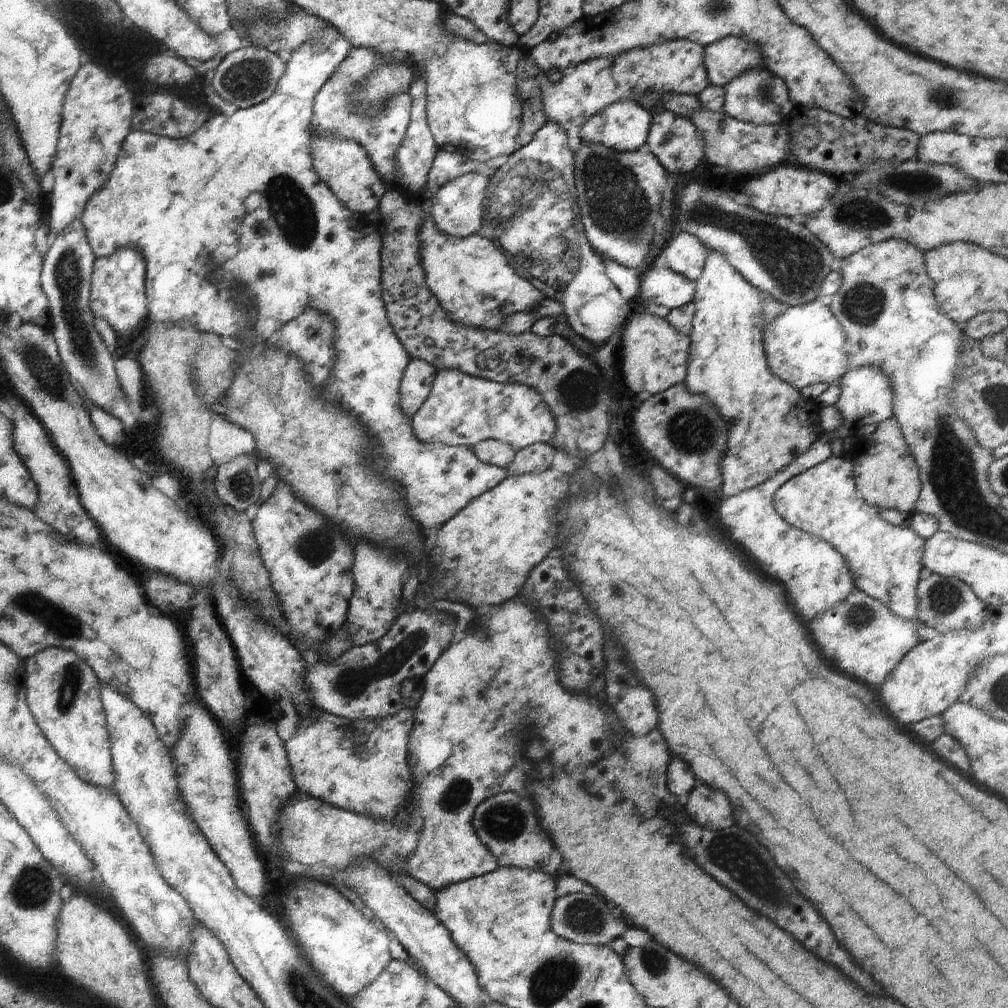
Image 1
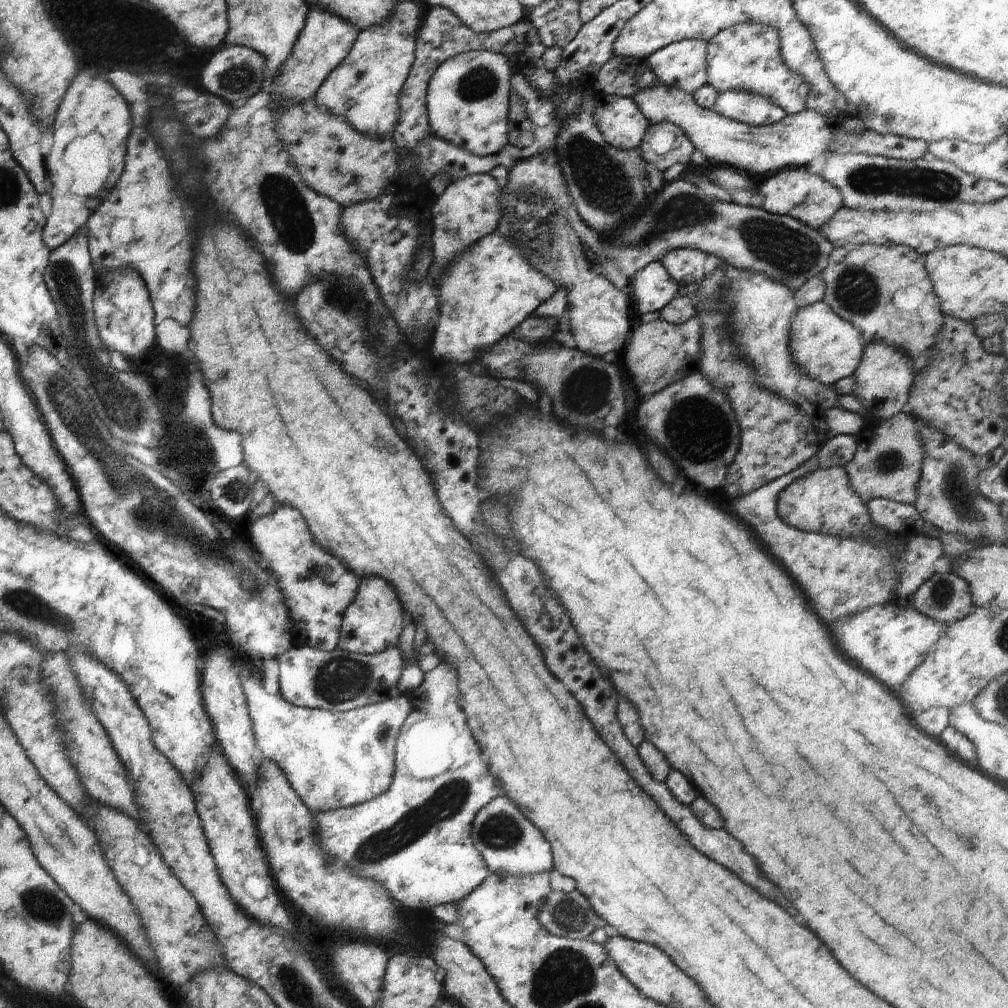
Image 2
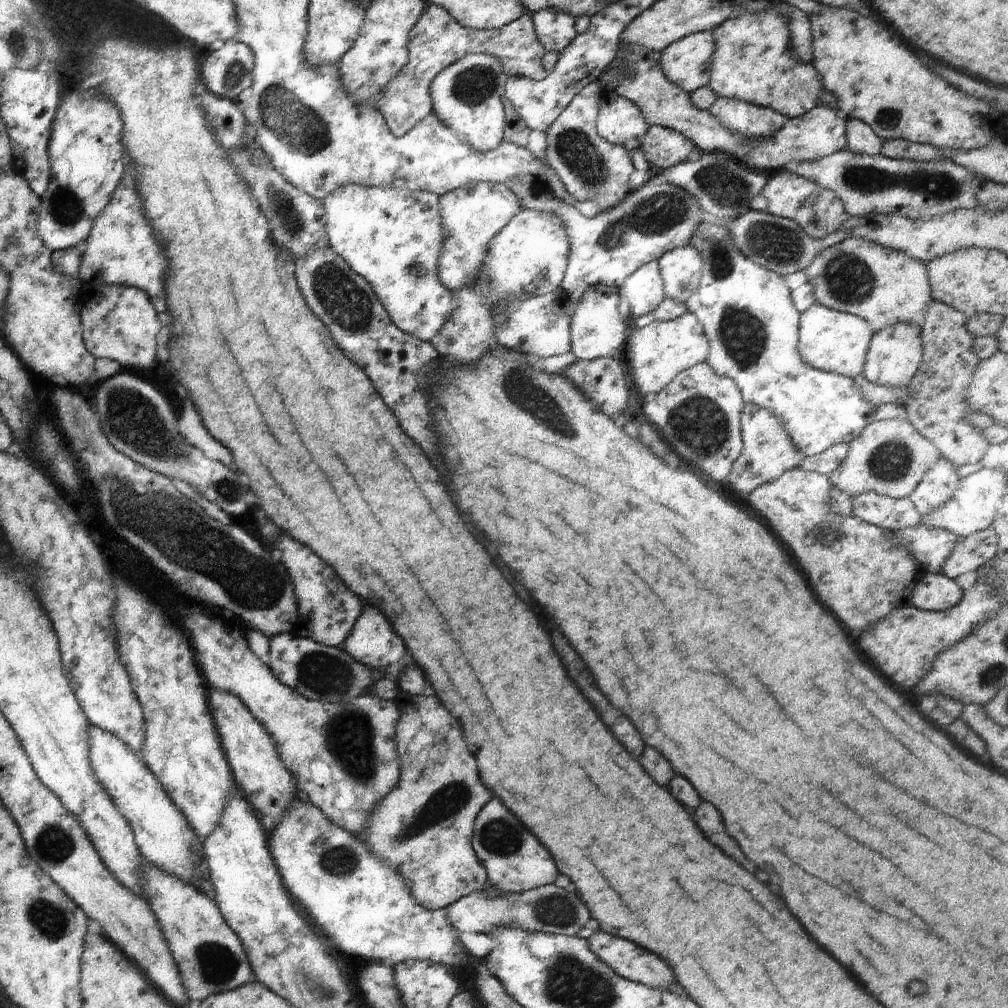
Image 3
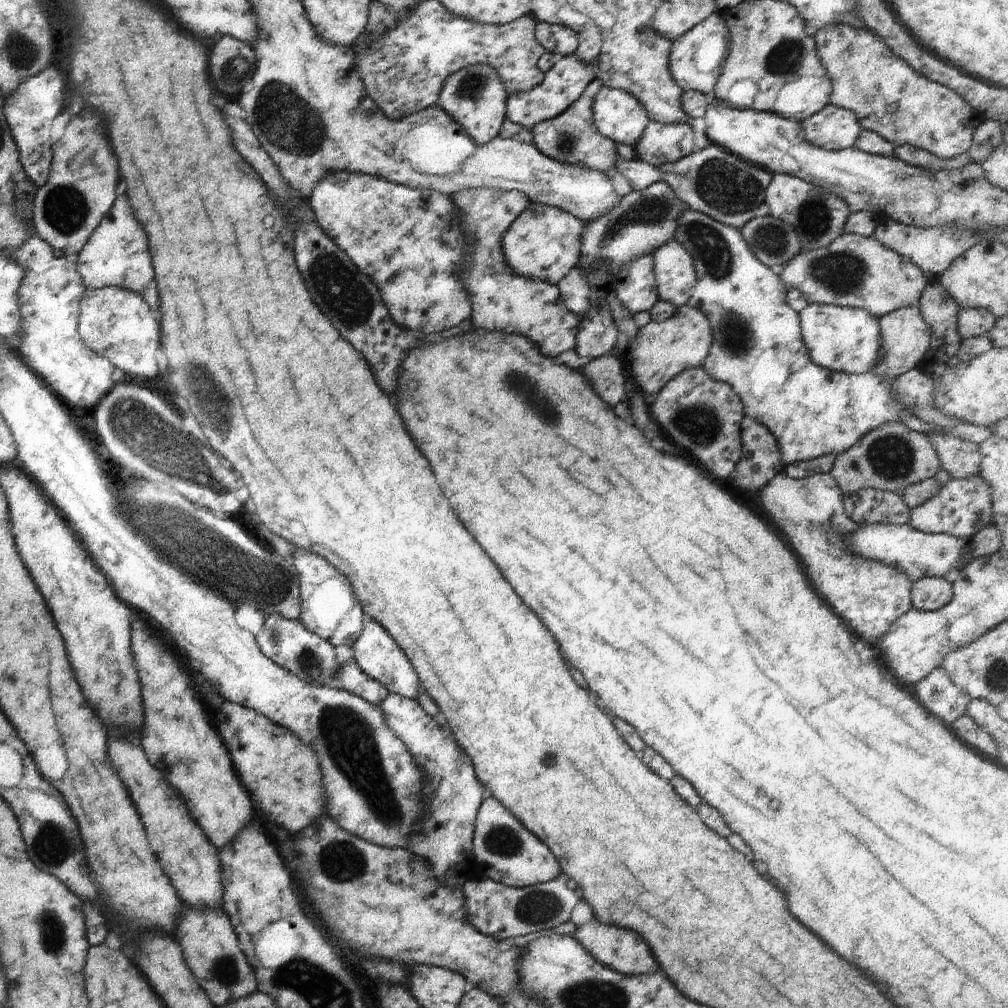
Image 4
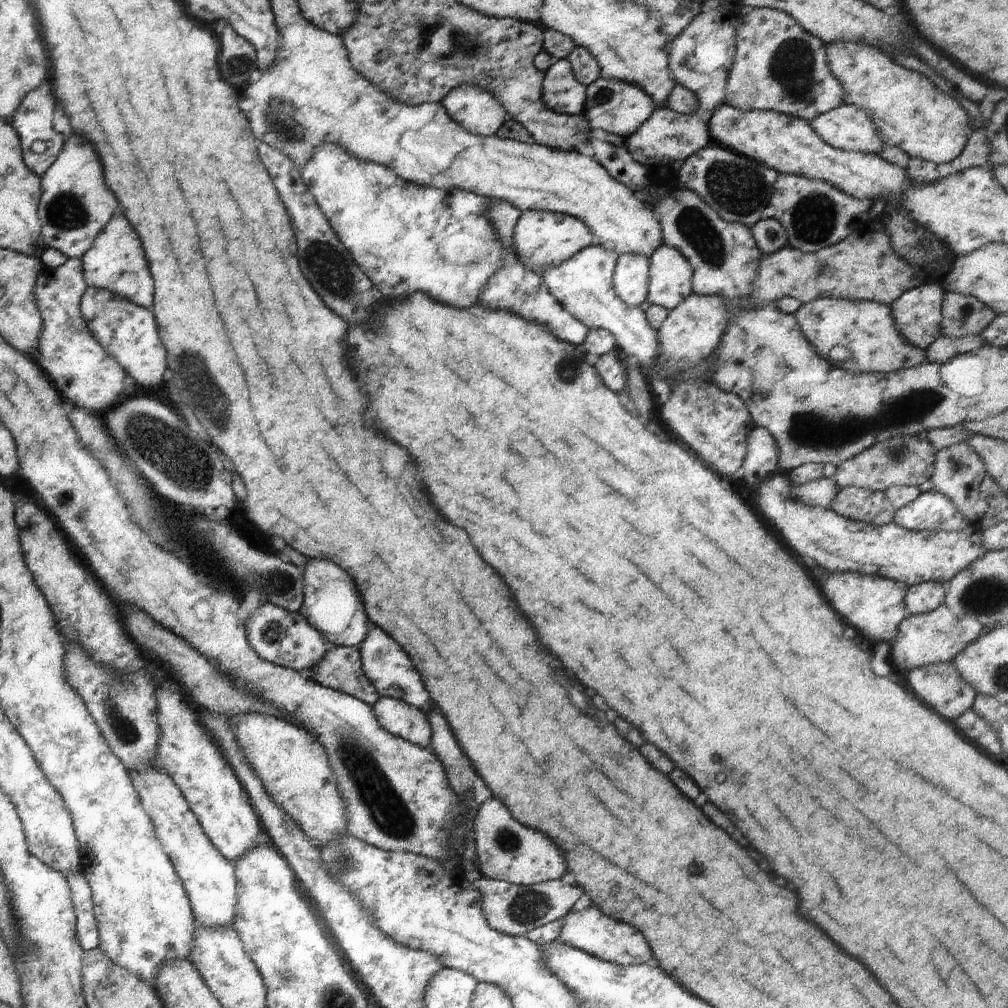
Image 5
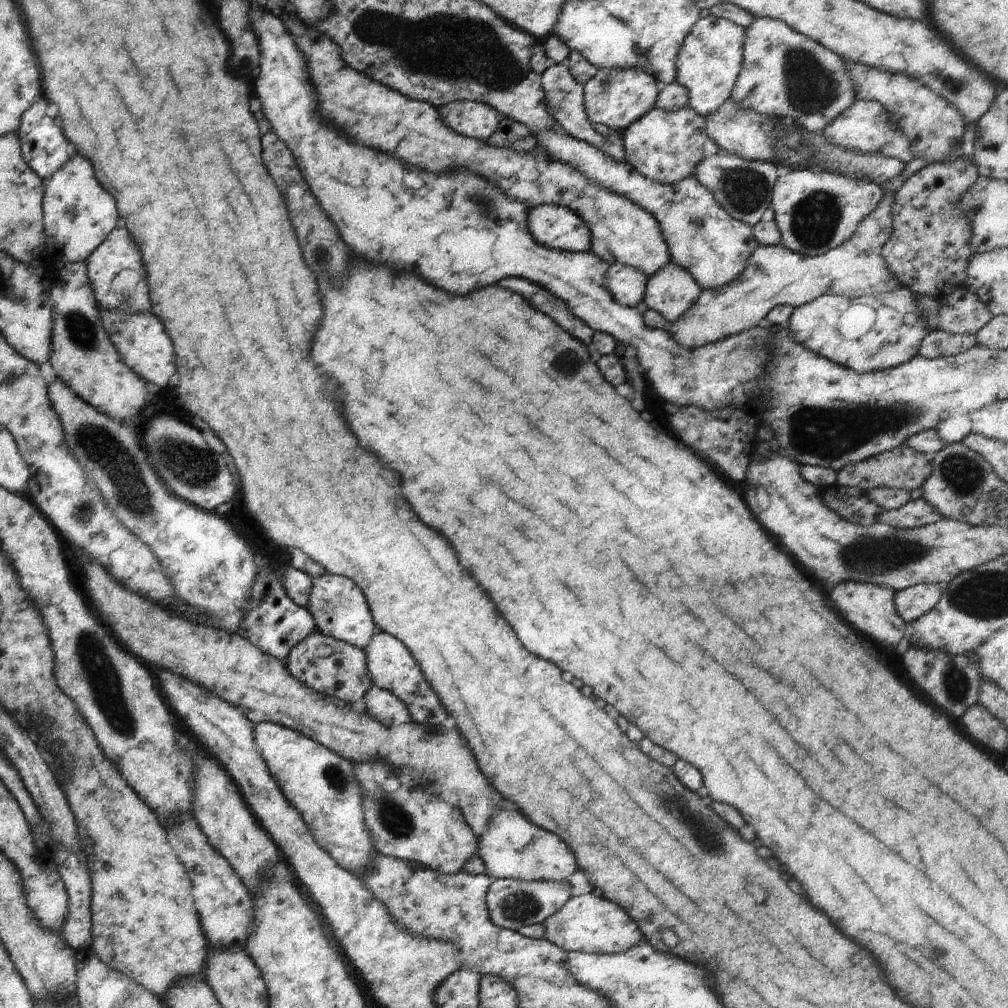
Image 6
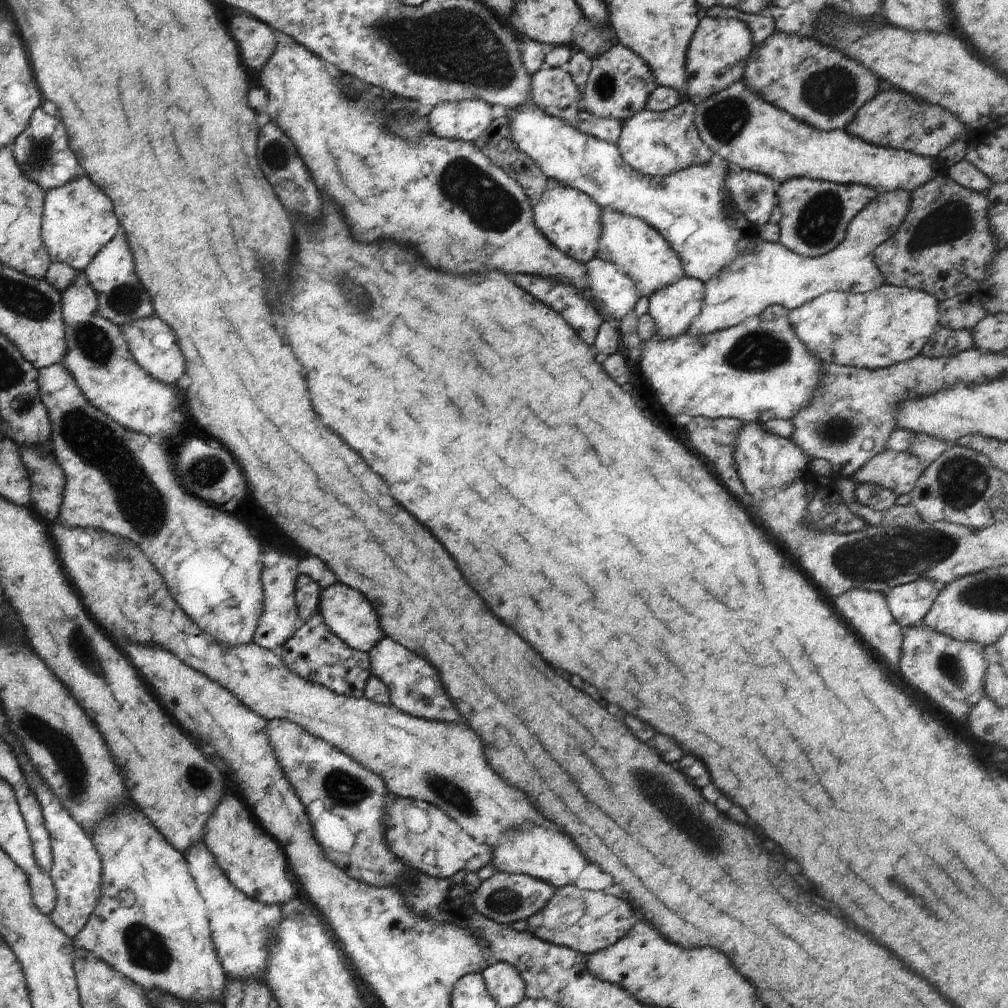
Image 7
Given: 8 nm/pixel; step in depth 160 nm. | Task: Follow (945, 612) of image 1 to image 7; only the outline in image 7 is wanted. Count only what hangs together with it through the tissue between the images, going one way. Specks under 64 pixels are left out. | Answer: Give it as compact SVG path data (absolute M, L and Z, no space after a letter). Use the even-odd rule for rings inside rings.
M923 578L889 589L884 600L895 623L900 628L920 625L939 594L939 587L936 582Z

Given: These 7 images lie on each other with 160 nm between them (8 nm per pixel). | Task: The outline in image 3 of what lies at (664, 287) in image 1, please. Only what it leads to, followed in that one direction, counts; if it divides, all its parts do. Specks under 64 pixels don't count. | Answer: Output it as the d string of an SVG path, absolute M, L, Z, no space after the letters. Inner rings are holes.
M651 261L623 280L618 290L619 301L625 302L633 317L653 312L666 297L657 261Z

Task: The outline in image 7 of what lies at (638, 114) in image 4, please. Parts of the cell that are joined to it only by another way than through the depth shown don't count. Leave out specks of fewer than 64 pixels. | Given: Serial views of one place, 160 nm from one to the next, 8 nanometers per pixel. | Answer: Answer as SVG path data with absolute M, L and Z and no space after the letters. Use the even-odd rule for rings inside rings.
M621 44L611 46L607 52L592 60L585 88L580 96L583 111L600 118L623 121L644 110L649 92L656 88L650 69L643 60Z

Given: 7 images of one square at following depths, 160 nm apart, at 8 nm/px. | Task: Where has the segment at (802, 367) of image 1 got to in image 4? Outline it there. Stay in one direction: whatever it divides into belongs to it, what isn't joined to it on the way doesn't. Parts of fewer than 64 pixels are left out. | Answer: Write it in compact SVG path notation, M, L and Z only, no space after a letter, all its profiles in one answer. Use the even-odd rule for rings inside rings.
M807 303L798 313L801 338L813 364L836 373L869 373L878 359L878 319L861 309Z

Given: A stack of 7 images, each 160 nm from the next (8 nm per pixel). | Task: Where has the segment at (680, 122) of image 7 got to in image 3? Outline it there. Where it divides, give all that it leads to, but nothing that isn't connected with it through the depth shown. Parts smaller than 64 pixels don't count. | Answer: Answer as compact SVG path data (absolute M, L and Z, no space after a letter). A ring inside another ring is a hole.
M648 125L640 140L639 149L652 173L659 173L685 161L693 146L690 140L673 129Z

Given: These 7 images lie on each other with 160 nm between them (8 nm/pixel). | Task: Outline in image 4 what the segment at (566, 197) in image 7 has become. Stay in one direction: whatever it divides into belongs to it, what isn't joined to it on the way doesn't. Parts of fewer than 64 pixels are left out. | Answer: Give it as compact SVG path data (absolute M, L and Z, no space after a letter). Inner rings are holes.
M529 202L507 227L500 240L506 265L517 276L556 285L578 264L584 222L553 206Z

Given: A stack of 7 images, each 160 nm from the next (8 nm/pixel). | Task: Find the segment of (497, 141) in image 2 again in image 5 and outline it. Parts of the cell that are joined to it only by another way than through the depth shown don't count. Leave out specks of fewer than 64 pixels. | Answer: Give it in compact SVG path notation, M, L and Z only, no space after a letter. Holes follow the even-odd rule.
M469 83L452 88L440 103L447 116L472 135L491 136L509 119L490 92Z

